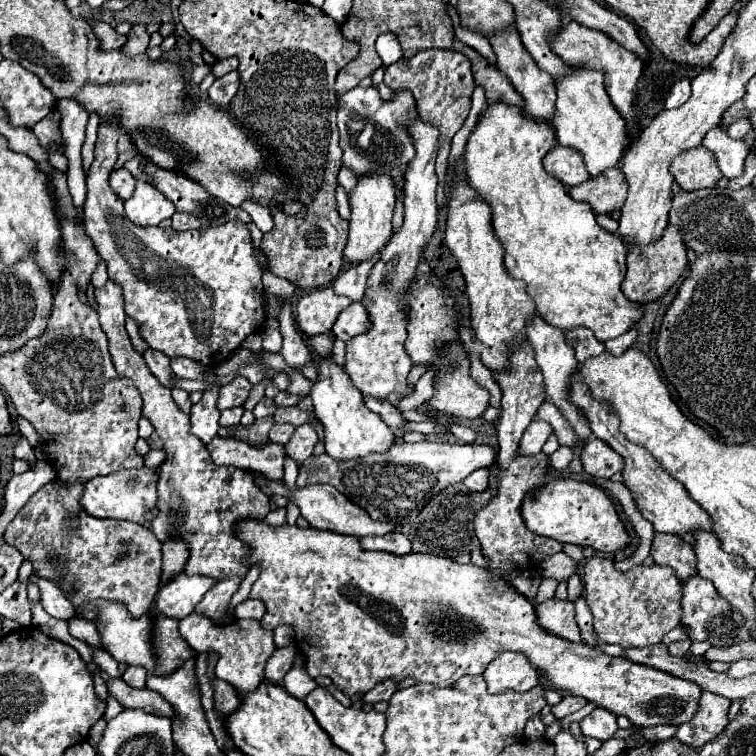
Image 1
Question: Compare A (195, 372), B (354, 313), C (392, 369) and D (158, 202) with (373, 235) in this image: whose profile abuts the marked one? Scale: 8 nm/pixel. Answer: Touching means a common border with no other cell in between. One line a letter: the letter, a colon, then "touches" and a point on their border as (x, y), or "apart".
A: apart
B: apart
C: touches (386, 242)
D: apart

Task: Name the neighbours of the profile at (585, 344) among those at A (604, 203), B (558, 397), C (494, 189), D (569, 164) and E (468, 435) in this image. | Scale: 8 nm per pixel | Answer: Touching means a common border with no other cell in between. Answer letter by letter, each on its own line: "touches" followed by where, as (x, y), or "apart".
A: apart
B: touches (572, 347)
C: touches (589, 330)
D: apart
E: apart

